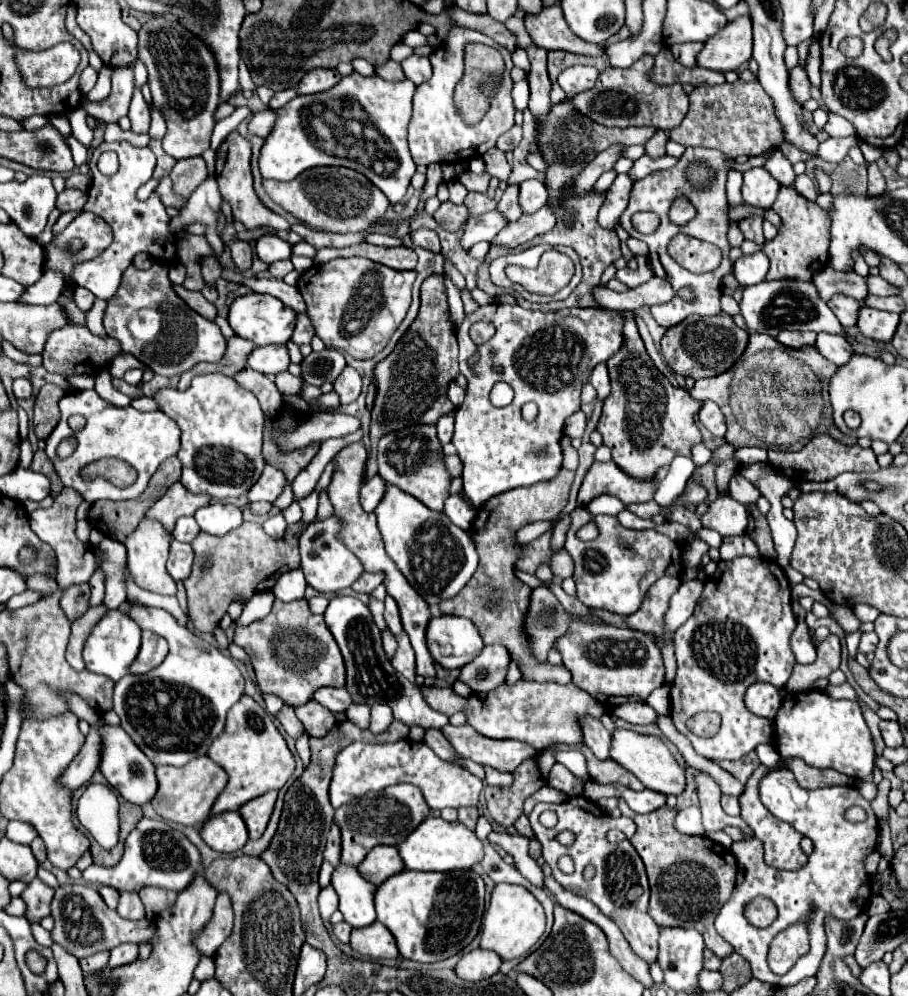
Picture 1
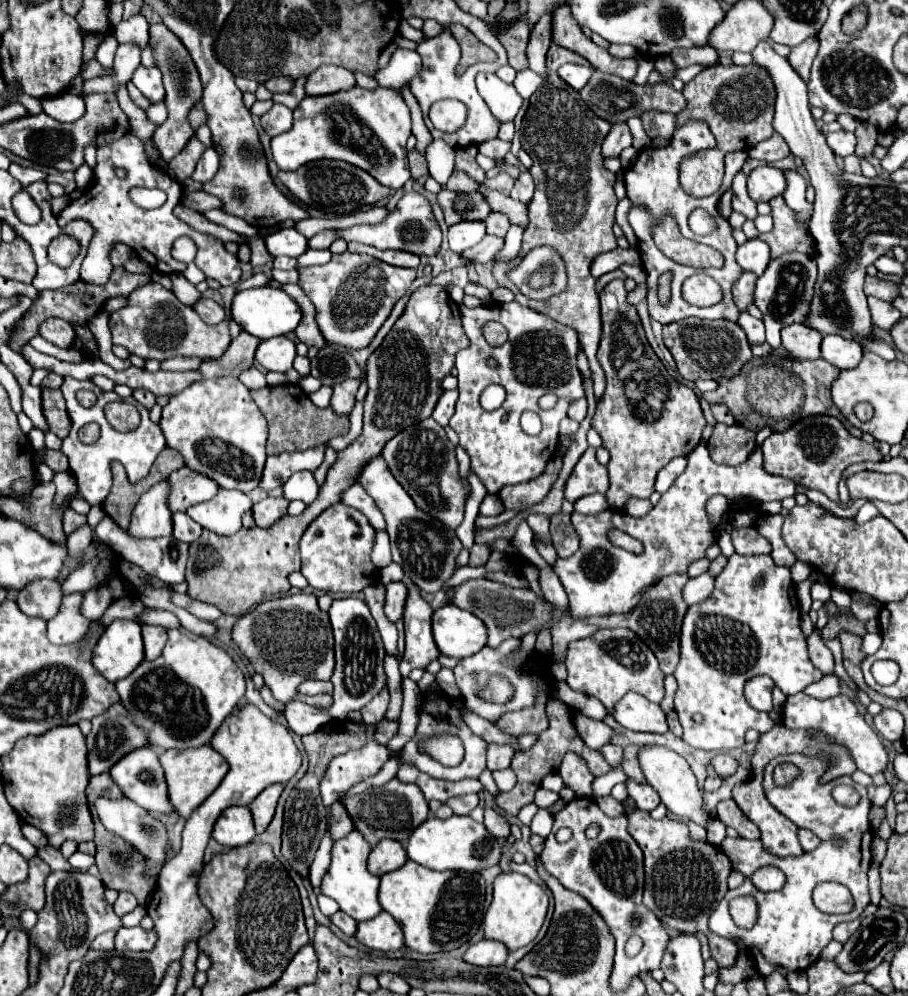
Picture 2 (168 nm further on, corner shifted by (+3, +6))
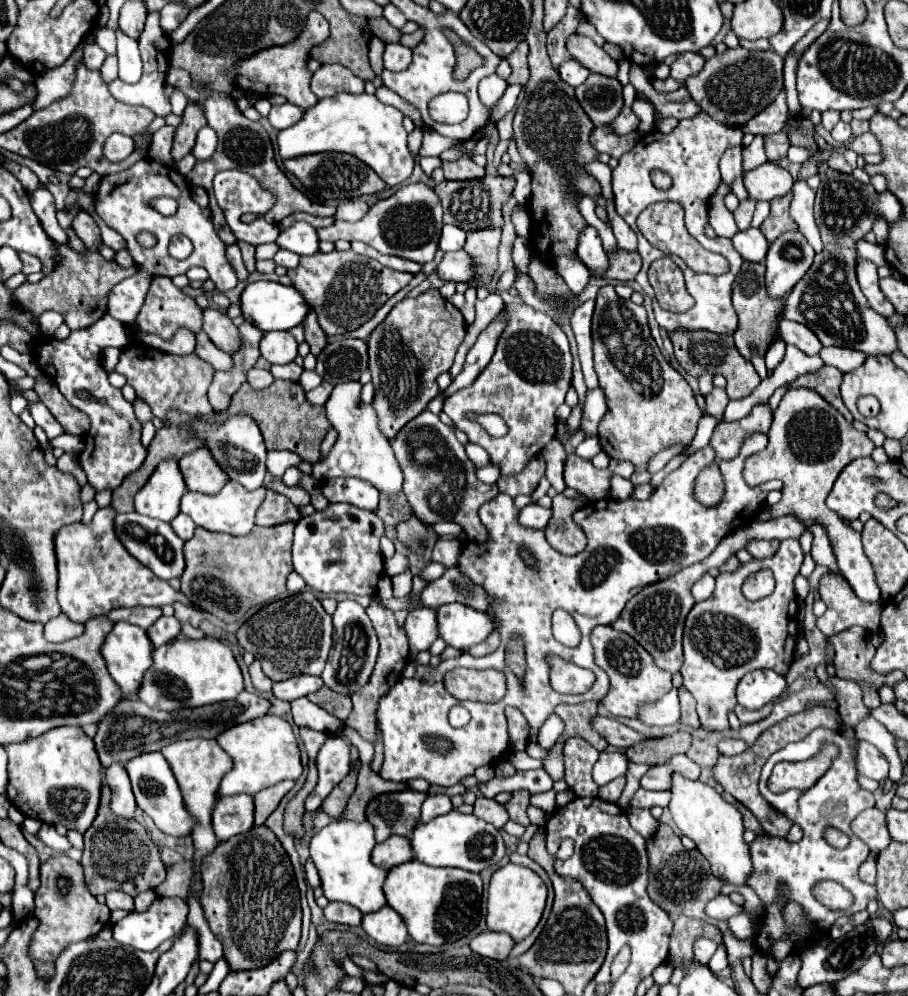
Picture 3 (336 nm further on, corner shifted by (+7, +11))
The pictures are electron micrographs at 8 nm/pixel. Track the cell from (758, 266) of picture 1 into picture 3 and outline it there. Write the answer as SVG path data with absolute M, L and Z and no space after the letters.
M748 228L744 232L738 232L732 238L732 242L734 242L736 252L748 262L762 262L766 258L768 242L758 228Z

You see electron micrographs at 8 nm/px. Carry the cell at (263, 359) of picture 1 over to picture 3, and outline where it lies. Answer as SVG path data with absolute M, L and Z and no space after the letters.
M266 332L260 340L260 354L270 364L288 364L298 354L298 342L290 332Z

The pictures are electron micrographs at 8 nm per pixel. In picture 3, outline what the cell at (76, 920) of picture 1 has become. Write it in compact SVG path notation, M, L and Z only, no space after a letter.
M66 854L50 856L40 866L40 888L34 892L36 910L34 916L38 918L38 928L32 934L28 956L40 978L50 980L54 976L54 962L68 948L68 944L86 940L98 934L110 920L110 910L106 904L100 904L96 896L88 892L88 884L84 880L84 870L78 862L68 858Z

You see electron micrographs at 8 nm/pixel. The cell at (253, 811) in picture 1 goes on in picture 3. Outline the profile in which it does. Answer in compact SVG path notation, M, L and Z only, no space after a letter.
M282 780L270 788L260 790L254 796L254 806L256 806L256 824L254 826L262 826L266 822L266 818L276 810L276 806L280 804L282 796L294 786L292 780Z

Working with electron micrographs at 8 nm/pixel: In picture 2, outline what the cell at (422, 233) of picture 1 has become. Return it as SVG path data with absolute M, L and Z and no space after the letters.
M408 191L396 205L394 211L390 211L380 223L374 225L358 225L352 229L344 229L344 231L320 231L318 235L314 235L308 245L310 249L328 249L336 239L344 239L344 241L358 241L358 243L366 243L372 245L376 249L398 249L398 251L408 251L414 255L424 255L424 257L432 257L438 253L440 243L442 243L442 231L440 225L432 213L432 207L428 203L428 199L416 191Z

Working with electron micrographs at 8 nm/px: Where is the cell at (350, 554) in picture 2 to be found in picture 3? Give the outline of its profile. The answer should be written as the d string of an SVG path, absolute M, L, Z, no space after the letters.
M328 504L324 510L316 510L298 520L292 546L294 570L310 588L324 594L344 592L354 596L374 596L384 566L380 550L382 534L384 524L374 512L348 504Z

